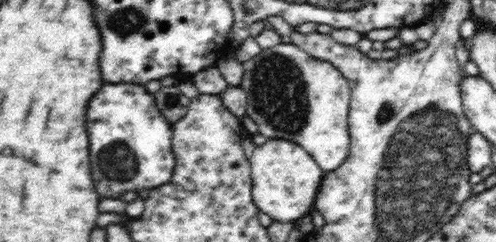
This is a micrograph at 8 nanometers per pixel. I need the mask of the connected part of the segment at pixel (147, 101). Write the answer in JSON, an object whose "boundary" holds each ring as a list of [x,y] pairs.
{"boundary":[[[123,83],[121,84],[105,84],[89,102],[87,106],[87,134],[89,134],[89,146],[91,146],[91,172],[93,172],[93,182],[96,191],[99,192],[101,198],[119,198],[120,194],[133,190],[151,190],[169,182],[176,163],[176,157],[172,151],[172,125],[167,124],[167,120],[159,114],[157,106],[155,106],[155,99],[151,93],[144,87],[144,85]]]}

